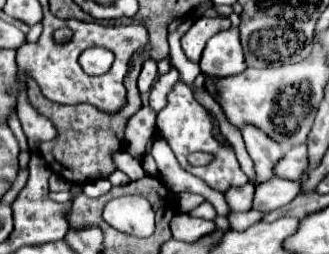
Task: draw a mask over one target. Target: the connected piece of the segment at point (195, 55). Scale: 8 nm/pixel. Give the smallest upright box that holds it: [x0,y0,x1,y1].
[181,17,231,63]

